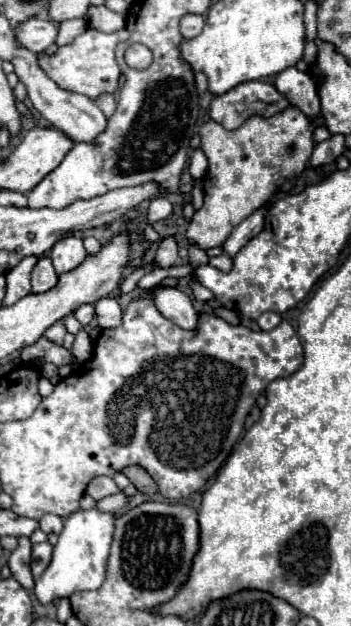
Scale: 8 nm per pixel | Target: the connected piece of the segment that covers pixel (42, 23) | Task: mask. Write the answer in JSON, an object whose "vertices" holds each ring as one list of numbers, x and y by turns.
{"vertices":[[32,17,16,29,18,43,34,53,40,53,46,47,50,47,56,41,56,37,58,37,58,27,52,21,40,17]]}

